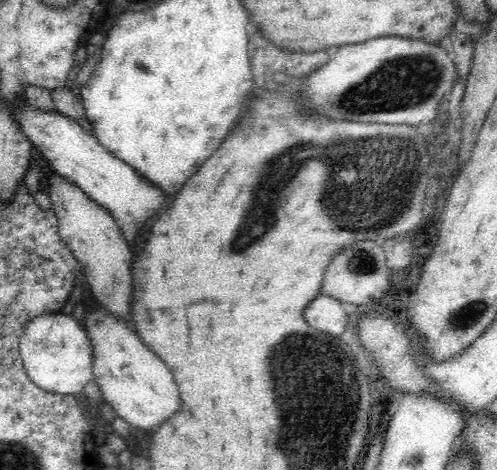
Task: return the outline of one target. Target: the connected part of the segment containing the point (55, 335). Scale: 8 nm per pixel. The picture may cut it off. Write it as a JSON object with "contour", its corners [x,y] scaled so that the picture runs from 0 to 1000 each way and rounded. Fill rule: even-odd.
{"contour":[[[91,666],[56,683],[38,715],[38,751],[58,806],[95,836],[163,836],[187,806],[183,723],[151,668]]]}

